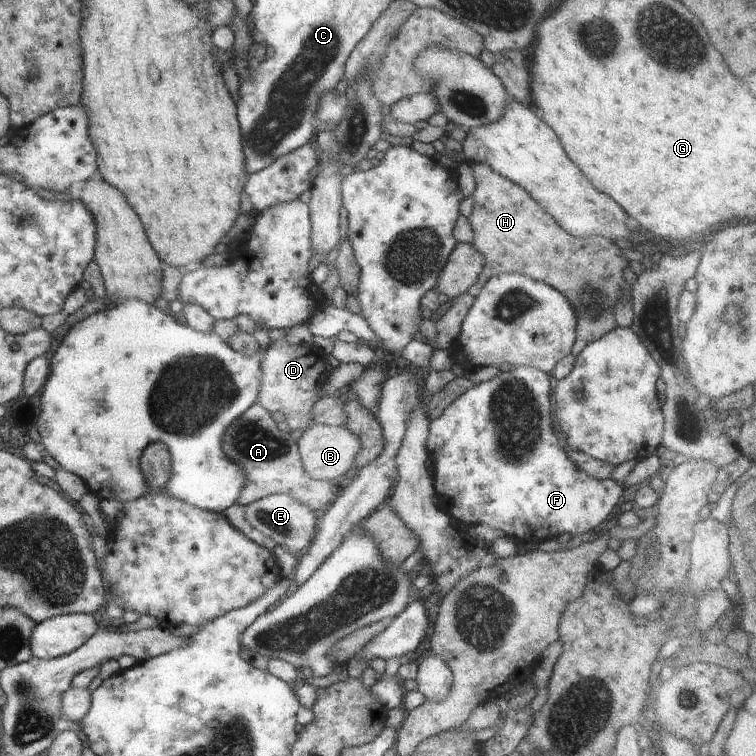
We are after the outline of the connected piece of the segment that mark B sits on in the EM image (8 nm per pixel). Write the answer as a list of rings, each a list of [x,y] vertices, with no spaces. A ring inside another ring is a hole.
[[[312,425],[297,439],[301,461],[306,474],[319,481],[338,482],[344,474],[353,468],[354,457],[361,447],[359,436],[352,434],[346,426],[331,427],[330,425]]]

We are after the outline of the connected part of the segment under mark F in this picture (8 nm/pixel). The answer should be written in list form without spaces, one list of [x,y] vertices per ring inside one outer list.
[[[518,365],[514,371],[502,371],[496,378],[488,382],[478,383],[474,388],[467,390],[462,396],[454,400],[438,418],[429,422],[429,435],[425,445],[428,456],[432,460],[434,492],[440,499],[441,509],[454,518],[456,522],[462,525],[484,524],[484,526],[496,528],[504,536],[514,539],[514,542],[536,547],[541,540],[557,538],[565,532],[575,535],[597,530],[597,526],[606,519],[612,508],[622,502],[622,499],[628,494],[624,486],[618,484],[614,479],[592,478],[589,474],[578,470],[578,467],[568,458],[564,449],[560,447],[556,435],[554,435],[553,422],[550,419],[552,416],[552,404],[550,404],[552,390],[548,373],[531,366]]]

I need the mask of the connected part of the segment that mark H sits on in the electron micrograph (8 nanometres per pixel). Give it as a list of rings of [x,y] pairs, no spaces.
[[[470,166],[477,186],[472,214],[467,219],[474,231],[474,248],[482,254],[484,266],[469,293],[478,297],[484,283],[500,273],[528,274],[535,281],[553,286],[573,306],[577,337],[571,354],[577,357],[586,345],[617,327],[614,307],[629,298],[624,291],[623,274],[624,269],[630,268],[630,261],[623,257],[617,244],[602,236],[574,238],[564,232],[521,186],[489,166]]]

